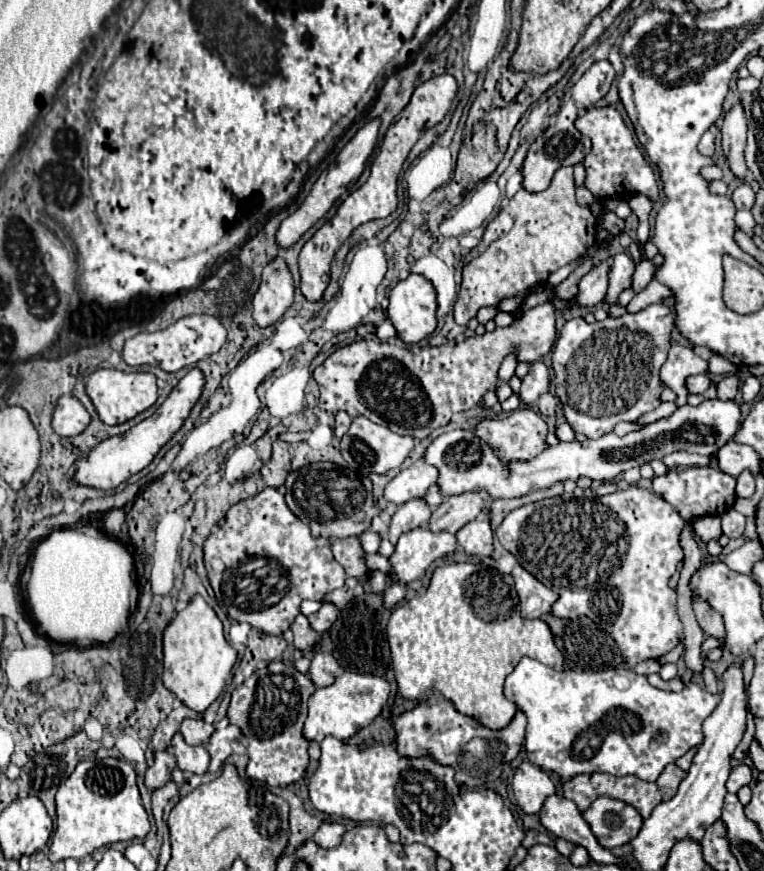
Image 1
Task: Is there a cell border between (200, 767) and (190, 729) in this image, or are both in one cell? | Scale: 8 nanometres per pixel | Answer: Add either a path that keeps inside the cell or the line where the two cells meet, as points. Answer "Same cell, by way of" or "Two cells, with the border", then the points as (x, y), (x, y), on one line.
Two cells, with the border (180, 732), (181, 735), (185, 738), (185, 741), (189, 745), (204, 745)

